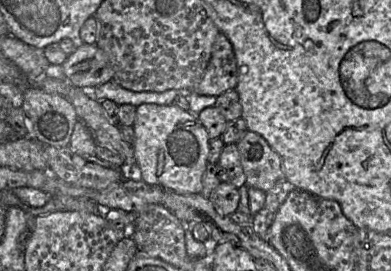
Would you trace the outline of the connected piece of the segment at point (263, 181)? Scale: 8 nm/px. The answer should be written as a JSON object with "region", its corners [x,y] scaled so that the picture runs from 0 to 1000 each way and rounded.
{"region":[[[632,480],[604,535],[629,653],[627,683],[685,708],[731,664],[714,568],[673,502],[650,483]]]}

